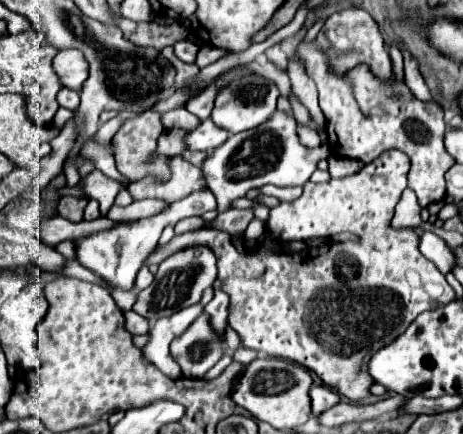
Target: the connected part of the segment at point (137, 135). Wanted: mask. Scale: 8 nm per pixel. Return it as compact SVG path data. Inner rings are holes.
M148 110L148 112L140 114L140 116L124 120L120 130L114 134L112 150L114 150L116 166L118 166L120 174L124 174L128 178L128 182L140 182L140 180L144 180L148 176L156 178L160 182L168 182L170 180L170 168L166 164L166 156L156 156L158 138L160 138L162 132L164 132L164 126L162 126L160 112Z

